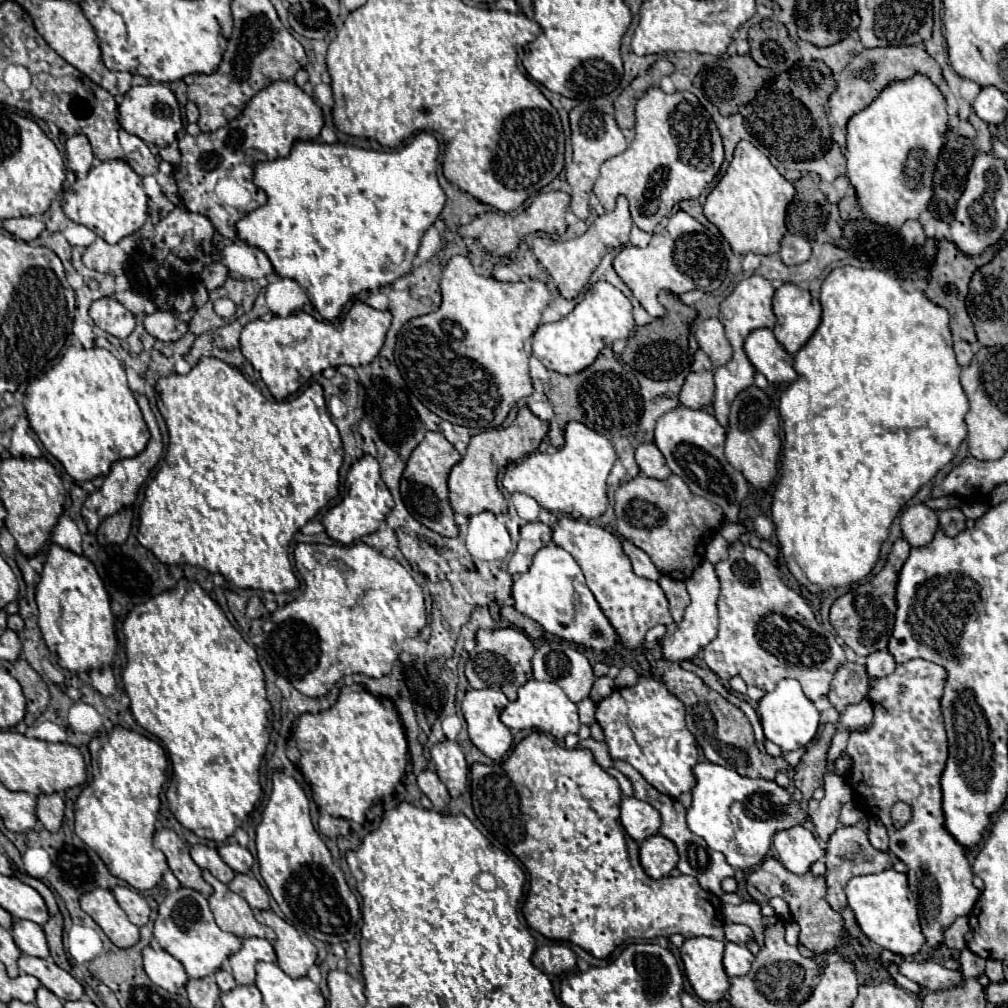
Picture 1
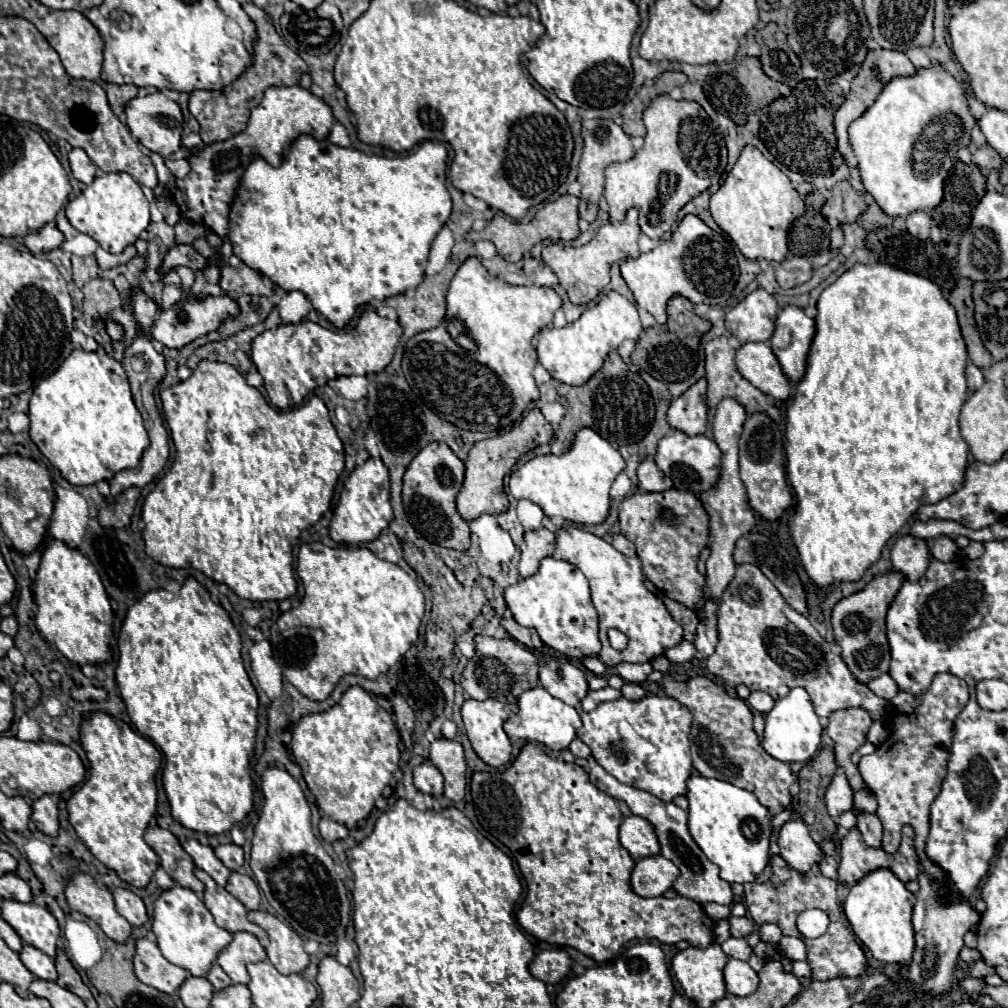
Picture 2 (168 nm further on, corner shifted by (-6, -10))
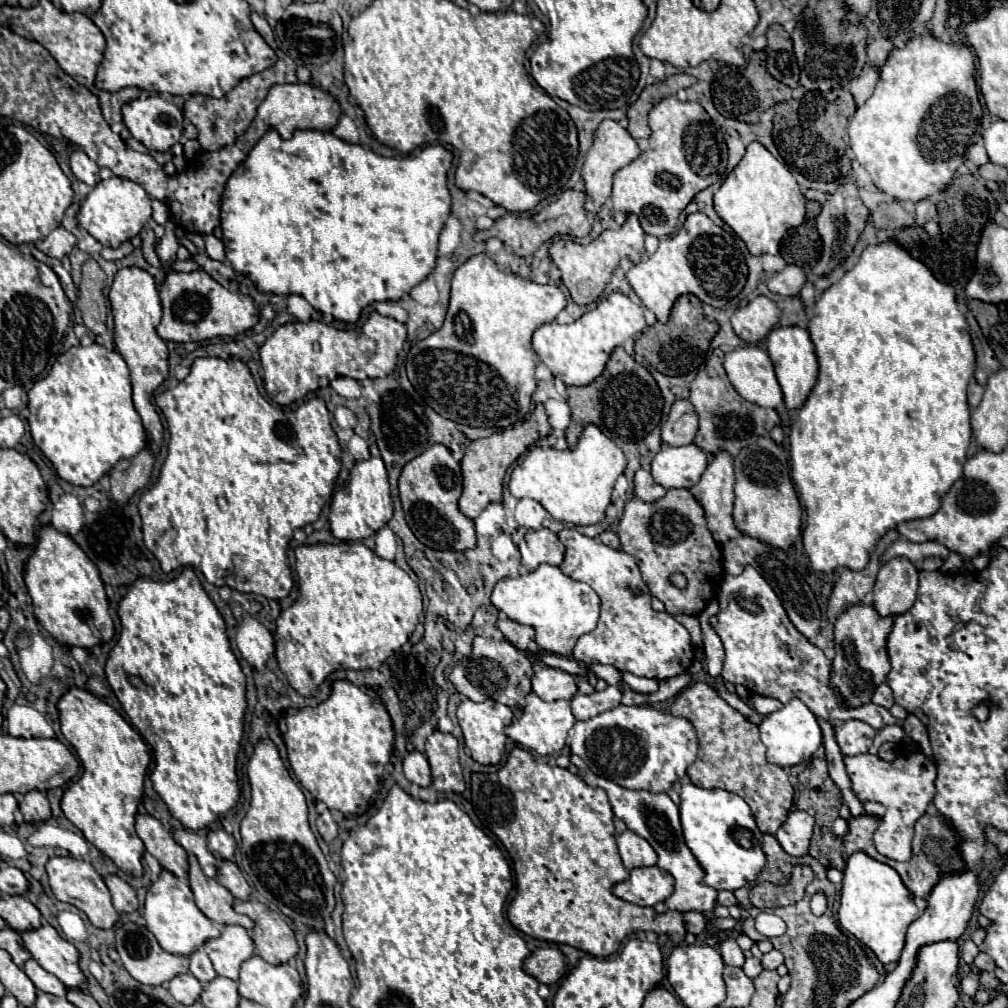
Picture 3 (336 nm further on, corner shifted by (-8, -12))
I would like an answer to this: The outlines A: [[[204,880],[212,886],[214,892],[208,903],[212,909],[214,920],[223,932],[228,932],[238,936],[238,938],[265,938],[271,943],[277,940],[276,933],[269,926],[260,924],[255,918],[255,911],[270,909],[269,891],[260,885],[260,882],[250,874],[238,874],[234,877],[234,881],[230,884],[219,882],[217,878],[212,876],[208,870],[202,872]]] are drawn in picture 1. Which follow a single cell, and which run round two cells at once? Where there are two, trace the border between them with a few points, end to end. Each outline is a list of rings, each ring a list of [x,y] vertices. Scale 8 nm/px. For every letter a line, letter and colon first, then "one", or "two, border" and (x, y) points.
A: two, border (226, 885), (238, 893), (254, 911)

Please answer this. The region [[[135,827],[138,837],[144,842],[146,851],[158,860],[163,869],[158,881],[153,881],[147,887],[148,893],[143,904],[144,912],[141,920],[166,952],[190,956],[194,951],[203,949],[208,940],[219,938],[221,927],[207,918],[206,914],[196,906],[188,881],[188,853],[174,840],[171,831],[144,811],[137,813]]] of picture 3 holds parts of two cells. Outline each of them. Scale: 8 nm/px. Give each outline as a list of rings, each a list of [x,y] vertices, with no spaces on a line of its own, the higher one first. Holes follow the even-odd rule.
[[[144,811],[137,813],[136,832],[149,854],[158,860],[163,870],[169,870],[176,878],[189,879],[188,853],[156,818]]]
[[[162,870],[158,881],[153,881],[147,890],[141,920],[166,952],[190,956],[194,951],[203,949],[208,940],[219,938],[221,927],[198,909],[188,880],[181,880],[169,870]]]

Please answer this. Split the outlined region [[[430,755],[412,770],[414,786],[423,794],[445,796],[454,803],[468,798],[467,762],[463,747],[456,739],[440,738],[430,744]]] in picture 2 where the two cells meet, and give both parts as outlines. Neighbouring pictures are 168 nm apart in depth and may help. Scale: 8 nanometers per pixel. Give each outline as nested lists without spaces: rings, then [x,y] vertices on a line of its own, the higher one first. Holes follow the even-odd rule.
[[[442,737],[430,744],[429,751],[427,761],[436,766],[444,777],[443,796],[456,804],[462,803],[460,800],[464,796],[468,798],[468,786],[467,762],[460,741]]]
[[[425,761],[412,770],[414,786],[423,794],[435,797],[443,795],[444,777],[430,761]]]

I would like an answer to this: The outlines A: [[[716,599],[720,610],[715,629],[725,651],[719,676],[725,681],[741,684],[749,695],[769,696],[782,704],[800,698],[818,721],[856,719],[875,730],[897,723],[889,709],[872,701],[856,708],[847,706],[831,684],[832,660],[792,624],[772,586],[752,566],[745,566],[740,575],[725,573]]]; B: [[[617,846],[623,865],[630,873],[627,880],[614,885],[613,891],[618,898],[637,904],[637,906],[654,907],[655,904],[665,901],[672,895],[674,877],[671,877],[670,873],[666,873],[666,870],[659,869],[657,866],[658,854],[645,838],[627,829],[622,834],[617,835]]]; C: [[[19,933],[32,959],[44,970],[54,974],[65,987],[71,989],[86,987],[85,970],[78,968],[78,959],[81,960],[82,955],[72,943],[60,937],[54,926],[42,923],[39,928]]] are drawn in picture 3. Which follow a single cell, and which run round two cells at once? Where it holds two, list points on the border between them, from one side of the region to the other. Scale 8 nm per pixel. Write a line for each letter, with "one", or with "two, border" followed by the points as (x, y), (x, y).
A: one
B: two, border (656, 865), (634, 867), (629, 871)
C: one

